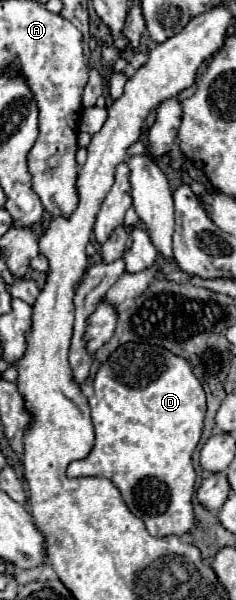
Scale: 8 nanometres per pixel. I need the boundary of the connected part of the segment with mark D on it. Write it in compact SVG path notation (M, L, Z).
M121 345L99 367L93 381L95 395L89 399L91 419L95 427L95 447L83 461L73 461L67 467L69 477L107 477L121 491L133 515L145 521L153 537L185 535L195 527L195 467L193 451L199 445L205 419L205 391L193 375L189 363L163 347L153 345Z

